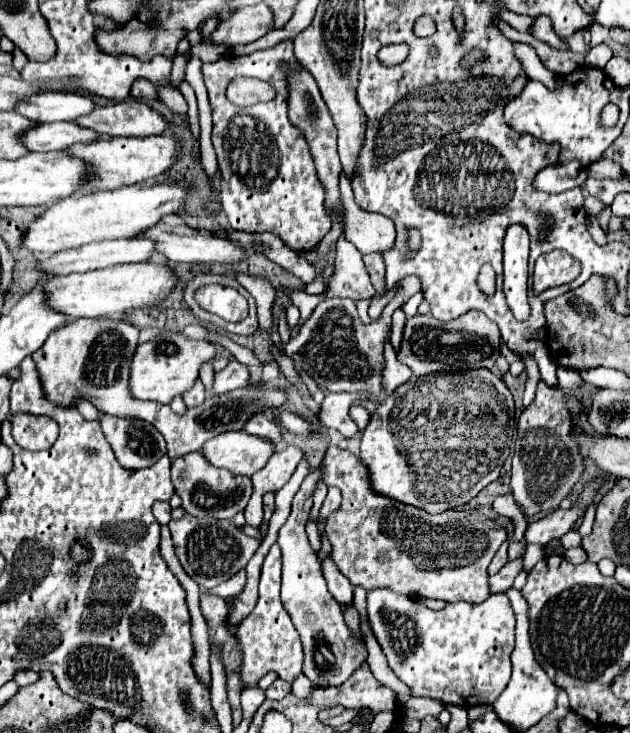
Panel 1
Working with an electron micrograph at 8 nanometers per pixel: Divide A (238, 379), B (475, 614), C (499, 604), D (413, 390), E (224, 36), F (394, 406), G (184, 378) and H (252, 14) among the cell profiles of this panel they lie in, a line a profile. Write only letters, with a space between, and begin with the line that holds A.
A
B C
D F
E H
G

